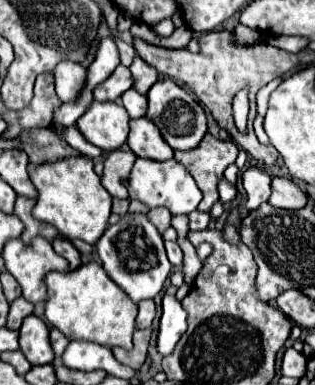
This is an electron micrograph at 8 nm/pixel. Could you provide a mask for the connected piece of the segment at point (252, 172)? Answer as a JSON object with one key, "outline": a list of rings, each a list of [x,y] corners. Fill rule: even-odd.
{"outline":[[[249,167],[243,173],[243,187],[247,191],[245,207],[249,211],[257,209],[261,203],[265,203],[269,199],[269,195],[271,195],[269,185],[271,185],[271,177],[265,171],[257,169],[257,167]]]}

